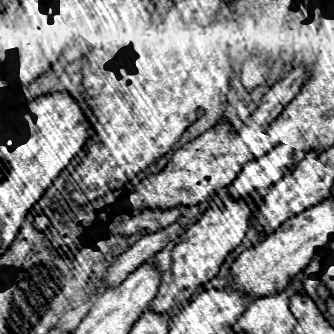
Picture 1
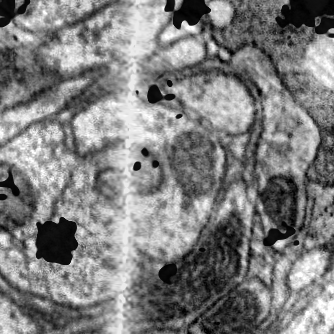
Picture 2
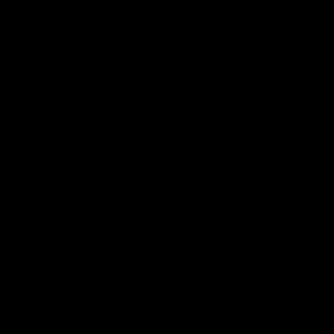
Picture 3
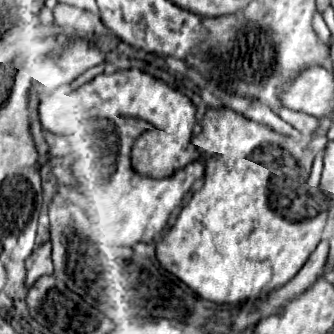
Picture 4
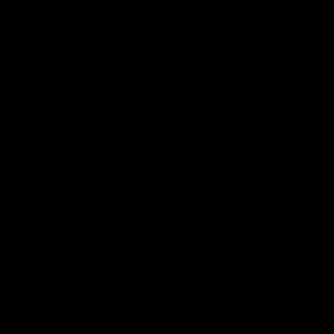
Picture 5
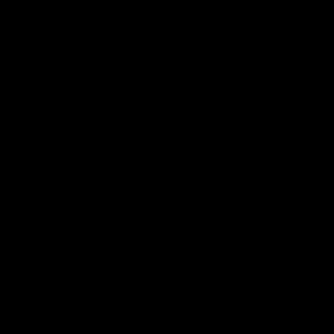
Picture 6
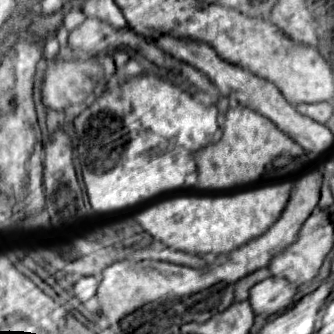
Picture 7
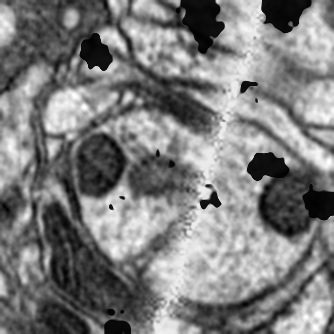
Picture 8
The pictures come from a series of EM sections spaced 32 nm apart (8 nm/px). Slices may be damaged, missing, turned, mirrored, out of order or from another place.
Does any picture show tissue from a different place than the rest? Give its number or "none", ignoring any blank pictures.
1

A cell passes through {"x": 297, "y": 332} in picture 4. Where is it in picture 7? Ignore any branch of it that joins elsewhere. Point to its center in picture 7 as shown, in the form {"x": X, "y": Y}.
{"x": 302, "y": 261}

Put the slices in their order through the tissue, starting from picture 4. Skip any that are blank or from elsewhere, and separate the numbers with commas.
4, 2, 8, 7

